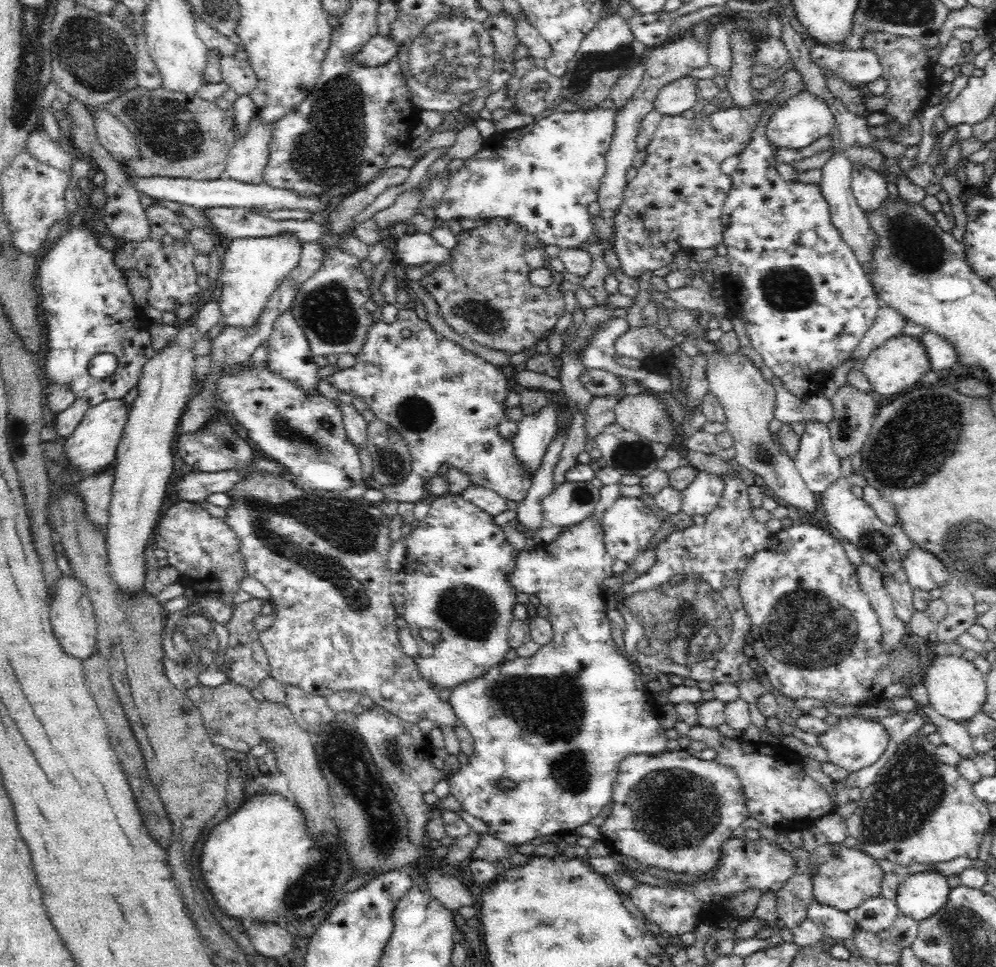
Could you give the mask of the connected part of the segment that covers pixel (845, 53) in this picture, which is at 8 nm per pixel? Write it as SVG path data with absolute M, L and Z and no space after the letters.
M812 43L810 58L816 66L852 84L864 86L882 76L878 56L864 47L850 50Z

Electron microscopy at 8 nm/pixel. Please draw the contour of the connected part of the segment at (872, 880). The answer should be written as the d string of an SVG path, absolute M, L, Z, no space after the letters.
M826 843L810 852L809 861L815 902L848 912L881 894L885 872L876 858L862 850L846 847L842 843Z

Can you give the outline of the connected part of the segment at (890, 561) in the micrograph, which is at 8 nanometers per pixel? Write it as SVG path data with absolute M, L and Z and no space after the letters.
M854 472L848 477L840 476L824 492L820 493L820 508L824 510L826 522L830 533L839 540L851 542L872 568L880 571L884 577L893 575L896 570L903 567L902 559L898 553L898 547L892 539L890 527L874 513L874 509L862 498L856 497L851 487L853 485L866 486L867 481L861 474Z

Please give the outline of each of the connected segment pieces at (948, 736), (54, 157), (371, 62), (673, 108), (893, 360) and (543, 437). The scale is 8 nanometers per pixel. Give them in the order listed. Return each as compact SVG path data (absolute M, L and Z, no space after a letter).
M932 705L918 707L926 720L937 726L937 732L941 736L944 745L954 748L960 755L961 760L967 757L977 757L976 751L972 746L972 739L966 727L959 722L950 720L942 716Z
M40 128L32 130L26 148L26 153L42 164L65 171L71 168L75 156L66 153L60 146L50 140L50 137Z
M377 34L354 54L354 61L369 67L387 66L395 63L398 50L400 50L400 45L394 42L390 35Z
M688 75L662 87L654 99L654 110L666 116L678 116L696 104L697 80Z
M898 334L898 336L886 340L886 342L882 342L880 346L876 346L868 354L868 358L864 360L861 369L876 394L892 396L892 394L905 393L910 389L919 387L921 385L920 378L932 368L926 349L919 339Z
M548 400L548 406L544 406L544 410L538 412L539 414L524 417L518 423L518 431L511 437L515 450L514 454L529 476L533 477L538 472L542 458L544 458L548 446L557 434L559 412L560 404Z

